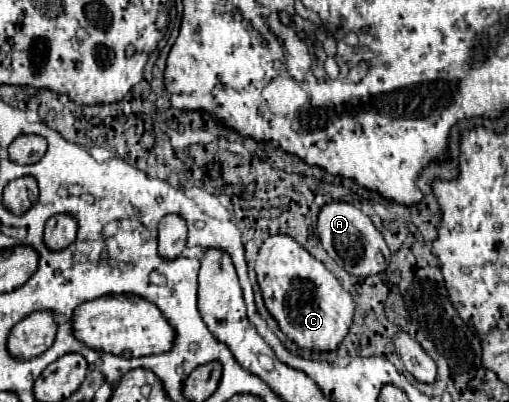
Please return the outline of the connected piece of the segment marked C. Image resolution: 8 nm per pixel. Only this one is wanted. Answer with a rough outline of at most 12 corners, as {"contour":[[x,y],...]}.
{"contour":[[290,234],[264,240],[268,312],[300,348],[334,350],[352,294]]}

